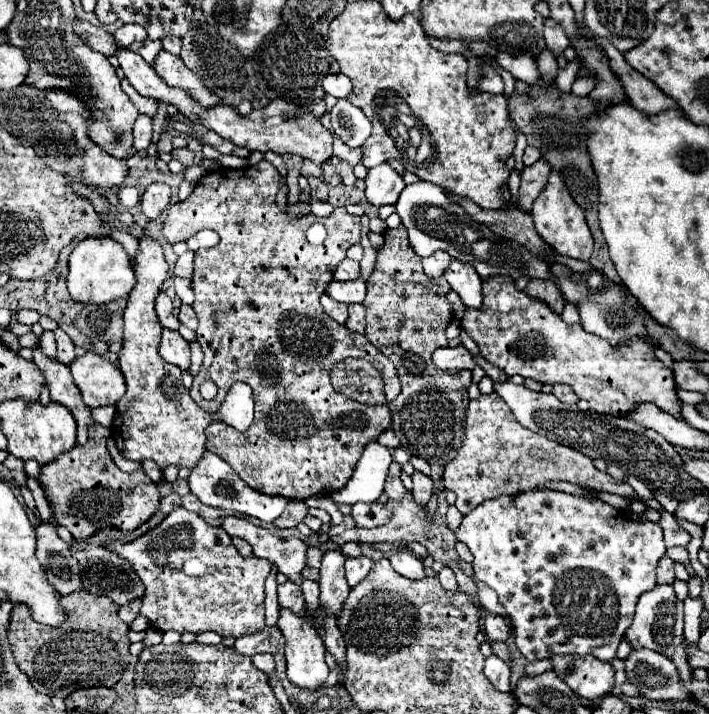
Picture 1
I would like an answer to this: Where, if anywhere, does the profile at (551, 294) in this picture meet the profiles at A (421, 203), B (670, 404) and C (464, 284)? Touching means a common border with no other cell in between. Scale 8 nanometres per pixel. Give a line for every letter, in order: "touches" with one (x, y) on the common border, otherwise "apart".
A: touches (541, 279)
B: touches (542, 302)
C: apart

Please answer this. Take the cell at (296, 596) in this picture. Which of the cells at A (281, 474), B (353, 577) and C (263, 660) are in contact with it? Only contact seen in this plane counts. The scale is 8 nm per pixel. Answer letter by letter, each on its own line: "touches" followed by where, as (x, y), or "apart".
A: apart
B: apart
C: apart

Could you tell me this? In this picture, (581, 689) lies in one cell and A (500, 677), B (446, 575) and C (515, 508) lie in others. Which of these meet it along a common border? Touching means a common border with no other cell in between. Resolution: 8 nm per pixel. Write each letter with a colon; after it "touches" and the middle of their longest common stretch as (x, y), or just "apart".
A: apart
B: apart
C: touches (581, 656)

